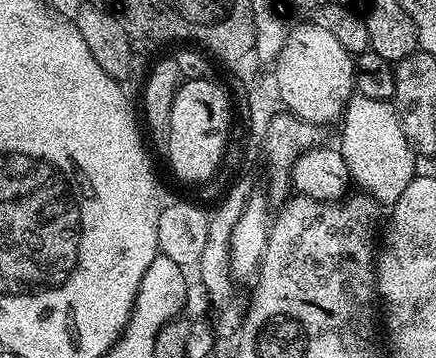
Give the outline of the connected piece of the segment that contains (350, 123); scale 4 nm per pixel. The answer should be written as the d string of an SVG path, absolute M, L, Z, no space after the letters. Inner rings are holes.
M356 93L345 104L339 150L346 161L352 182L359 183L381 205L392 205L403 197L403 189L413 180L415 156L403 137L397 109L390 101L371 101Z

